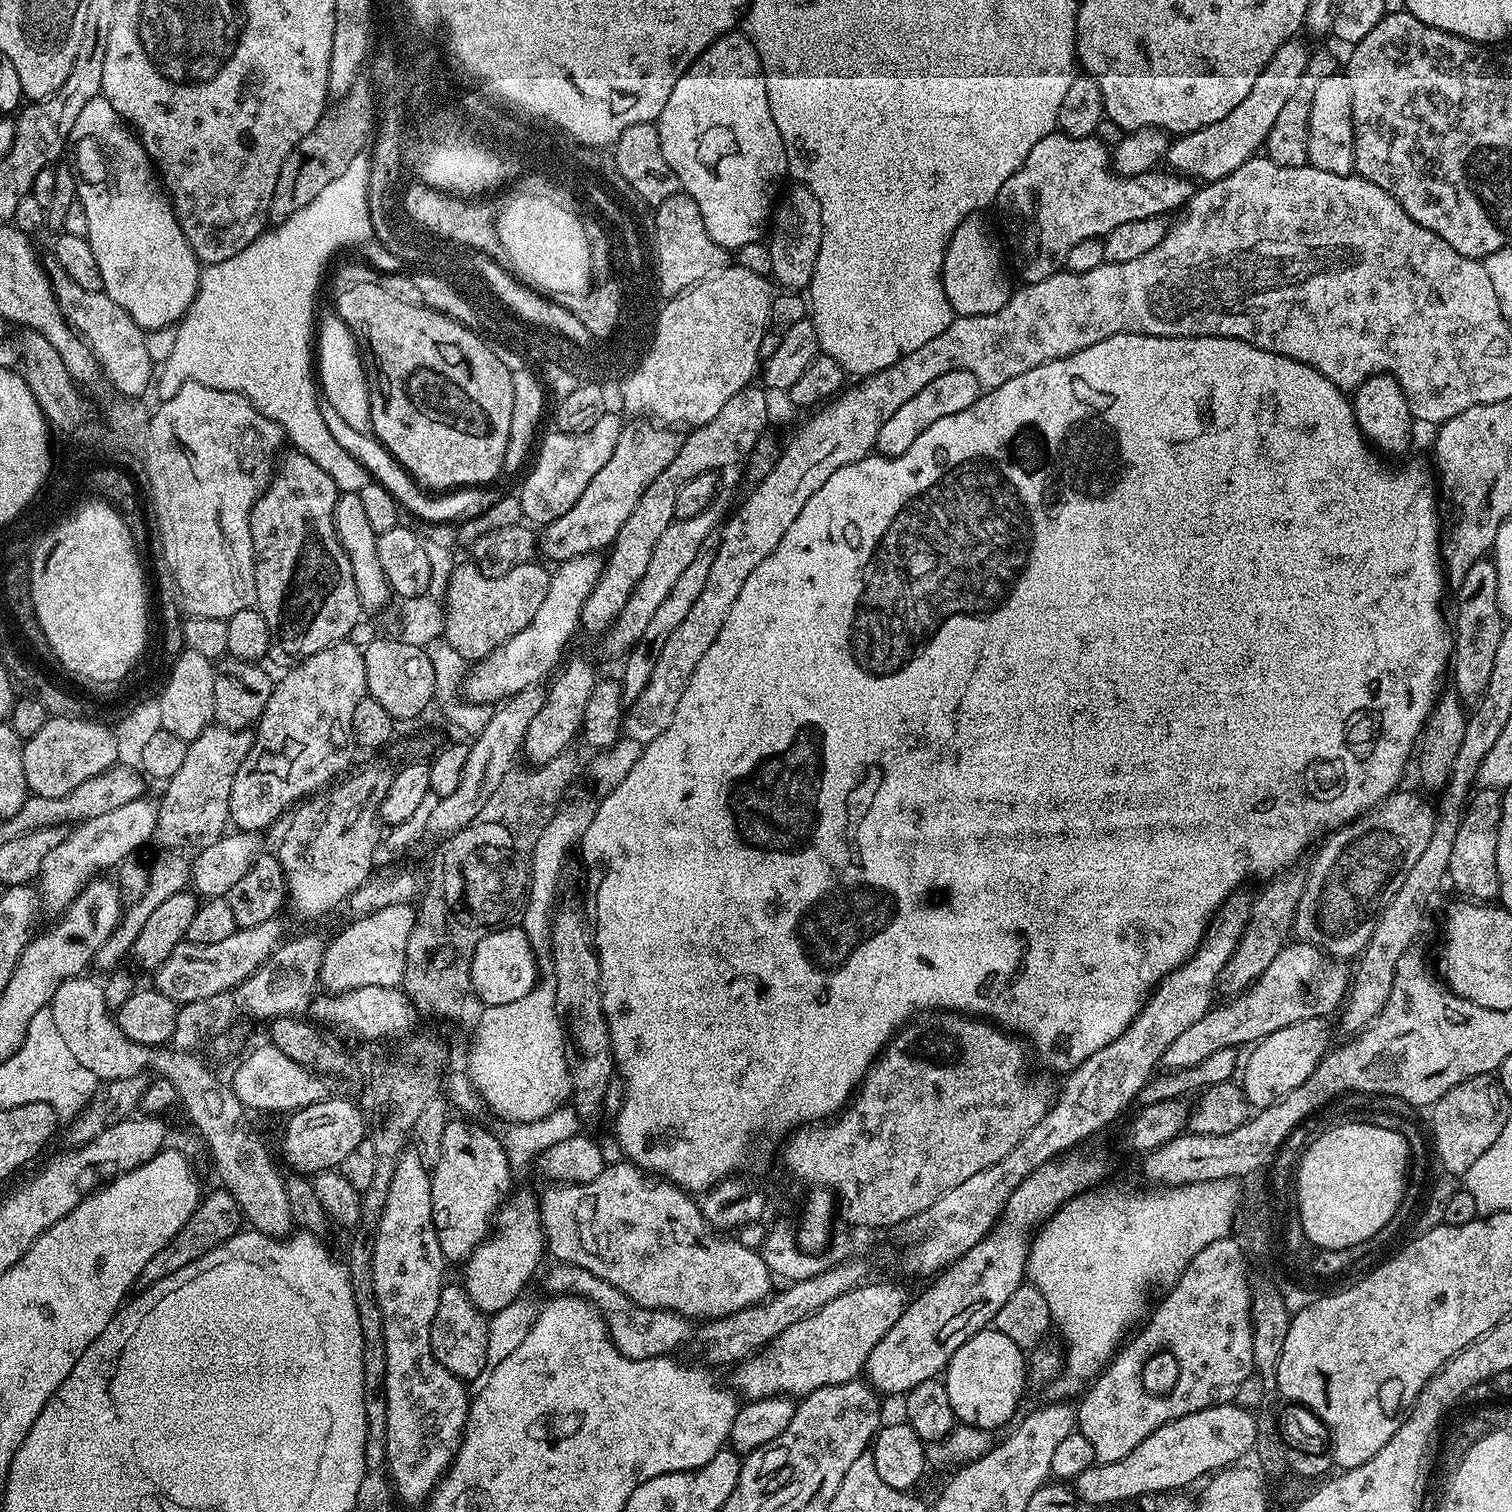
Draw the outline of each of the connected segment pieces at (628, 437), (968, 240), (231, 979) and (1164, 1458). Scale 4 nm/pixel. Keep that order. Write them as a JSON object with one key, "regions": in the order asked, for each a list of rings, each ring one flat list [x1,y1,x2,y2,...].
{"regions":[[[648,422,632,423,636,424,625,423,621,427,618,446,614,446,614,454,610,454,606,466,602,466,602,470,598,470,598,474,594,474,590,486,586,486,586,490,582,490,582,498,578,498,578,502,574,502,574,506,570,510,566,510,566,514,562,514,562,518,550,522,543,529,544,536,542,532,538,540,538,548,541,553,545,552,552,559,552,562,569,560,579,556,591,556,607,549,618,534,618,530,622,530,622,522,626,522,626,518,630,518,630,513,634,511,638,498,642,498,646,486,650,486,650,482,654,482,654,478,658,478,658,474,662,474,662,469,660,469,660,446,668,452,670,450,677,452,680,448,680,442,674,442,674,437,677,436,675,431,664,426,653,426]],[[984,214,968,216,958,226,958,230,954,230,952,241,948,243,948,249,944,255,944,265,942,266,940,281,944,287,946,298,950,302,953,313,956,316,994,314,998,310,1002,310,1002,306,1006,306,1006,302,1014,291,1014,284,1008,281,1008,272,1004,269,1004,260,1006,264,1005,249,1002,247,1002,244,1002,249,1000,249,1000,244,996,241,995,234,992,233,992,224,986,217,987,215]],[[283,919,267,920,258,926,237,928,230,938,209,944,183,943,174,946,170,958,155,969,154,987,166,994,176,1005,198,1002,202,998,214,998,214,994,230,992,246,978,250,978,270,958,274,949,285,939]],[[1234,1402,1215,1404,1206,1410,1191,1412,1158,1426,1154,1434,1142,1438,1142,1442,1138,1442,1138,1446,1134,1446,1134,1450,1130,1450,1130,1454,1126,1454,1126,1458,1118,1462,1097,1462,1090,1470,1082,1470,1082,1474,1078,1474,1074,1481,1076,1494,1083,1503,1085,1500,1088,1504,1116,1504,1119,1500,1135,1501,1156,1493,1175,1493,1177,1490,1187,1489,1187,1484,1192,1484,1195,1480,1203,1481,1209,1474,1243,1461,1243,1456,1253,1451,1255,1438,1256,1417,1249,1409,1239,1408]]]}

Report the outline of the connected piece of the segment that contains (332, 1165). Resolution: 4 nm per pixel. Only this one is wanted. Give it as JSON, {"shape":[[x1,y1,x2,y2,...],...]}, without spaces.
{"shape":[[325,1098,314,1102,305,1108,299,1108,287,1117,288,1125,284,1128,284,1160,296,1174,315,1174,336,1170,343,1165,344,1160,366,1138,366,1116,359,1103,348,1100,332,1100]]}

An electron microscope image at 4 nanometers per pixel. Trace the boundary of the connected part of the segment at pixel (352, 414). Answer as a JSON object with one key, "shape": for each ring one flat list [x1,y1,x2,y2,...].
{"shape":[[328,310,321,316,319,313,318,316,318,384,322,389,323,399,328,400,334,410,338,410,338,415,349,424,350,430,371,433,368,381,360,349,346,322,342,322,335,310]]}

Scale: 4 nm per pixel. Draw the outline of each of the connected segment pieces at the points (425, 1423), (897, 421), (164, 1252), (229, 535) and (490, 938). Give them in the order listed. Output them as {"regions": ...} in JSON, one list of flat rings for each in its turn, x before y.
{"regions":[[[406,1150,400,1155,398,1166,394,1170,394,1178,390,1178,390,1190,386,1194,386,1206,382,1210,382,1218,376,1227,376,1237,374,1238,374,1258,372,1259,372,1277,374,1278,374,1294,378,1297,378,1308,382,1310,382,1330,386,1338,386,1370,384,1371,384,1397,386,1398,386,1446,384,1455,386,1457,386,1472,390,1477,390,1483,395,1495,404,1504,423,1505,431,1496,440,1479,447,1474,448,1468,452,1464,452,1459,456,1456,456,1451,460,1449,460,1437,468,1421,468,1406,470,1403,470,1392,467,1392,465,1381,461,1380,442,1362,438,1362,435,1357,434,1347,431,1345,431,1326,434,1324,434,1314,438,1314,438,1298,446,1286,444,1280,444,1267,446,1261,442,1254,442,1246,438,1242,438,1234,434,1226,432,1217,432,1199,430,1198,430,1186,432,1178,430,1169,422,1162,422,1158,414,1150]],[[950,370,946,374,938,374,938,378,930,382,930,386,918,390,918,394,910,398,910,402,902,402,902,406,898,406,898,410,894,410,894,414,890,414,890,418,882,422,882,430,878,430,875,451,882,456,901,456,906,450,910,450,910,446,914,446,914,441,917,440,918,434,922,434,922,430,934,426,938,418,950,418,950,414,959,414,960,411,974,406,974,402,981,394,978,378,974,378,972,372]],[[216,1186,209,1196,207,1193,201,1199,200,1205,188,1219,186,1226,182,1226,182,1230,178,1230,178,1234,174,1234,174,1238,170,1238,170,1242,166,1242,166,1246,162,1246,162,1250,158,1250,158,1254,154,1254,154,1258,150,1258,150,1262,146,1262,142,1274,138,1274,136,1279,135,1291,137,1293,145,1292,154,1282,174,1274,174,1270,182,1270,182,1266,190,1266,190,1262,202,1258,210,1250,217,1248,219,1244,226,1243,231,1236,241,1231,241,1228,240,1203,225,1188]],[[198,382,183,383,173,398,161,401,158,406,157,410,151,413,148,446,142,455,142,462,146,464,146,474,152,490,152,508,156,511,154,528,155,531,156,528,160,531,160,548,164,551,168,572,172,575,173,582,171,581,171,583,174,585,179,607,188,616,222,618,227,621,234,614,238,614,238,610,251,608,256,602,256,555,254,554,254,542,250,534,250,518,248,516,252,512,252,507,256,505,256,499,260,497,261,492,273,478,274,465,277,463,278,453,285,447,283,444,286,444,286,437,282,426,278,426,278,422,266,418,246,397,237,392,220,391,217,388,202,386]],[[501,926,495,931,487,933,477,944,474,950,471,970,471,991,481,1000,481,1005,496,1005,515,1002,525,998,537,986,538,967,535,956,532,953,531,942,527,940,527,934,520,926]]]}

